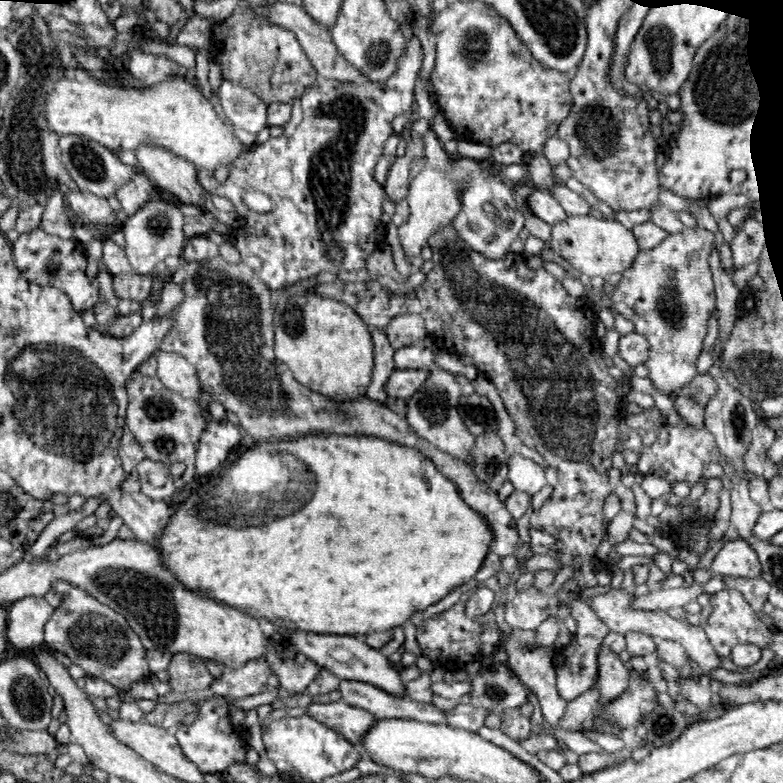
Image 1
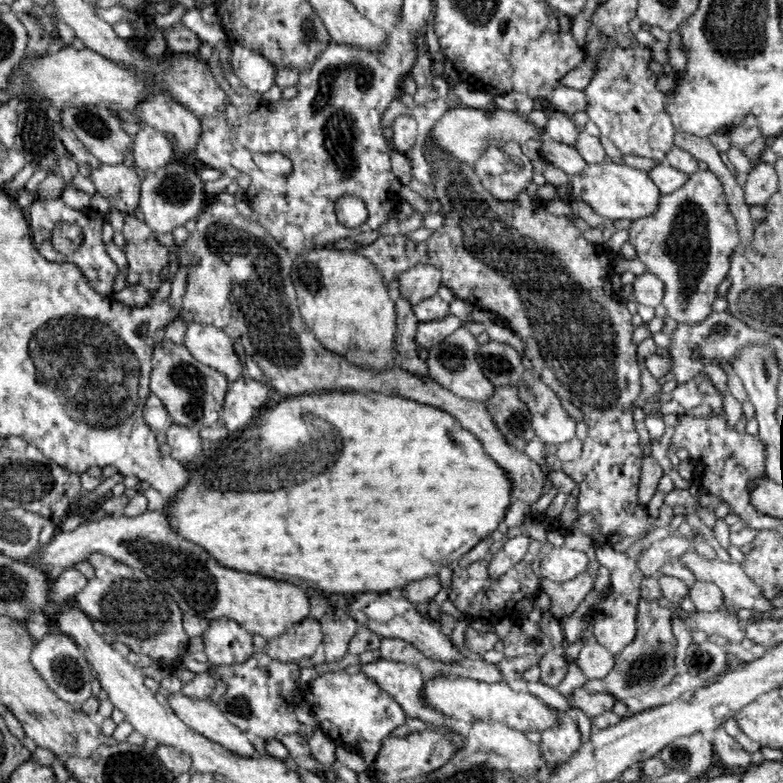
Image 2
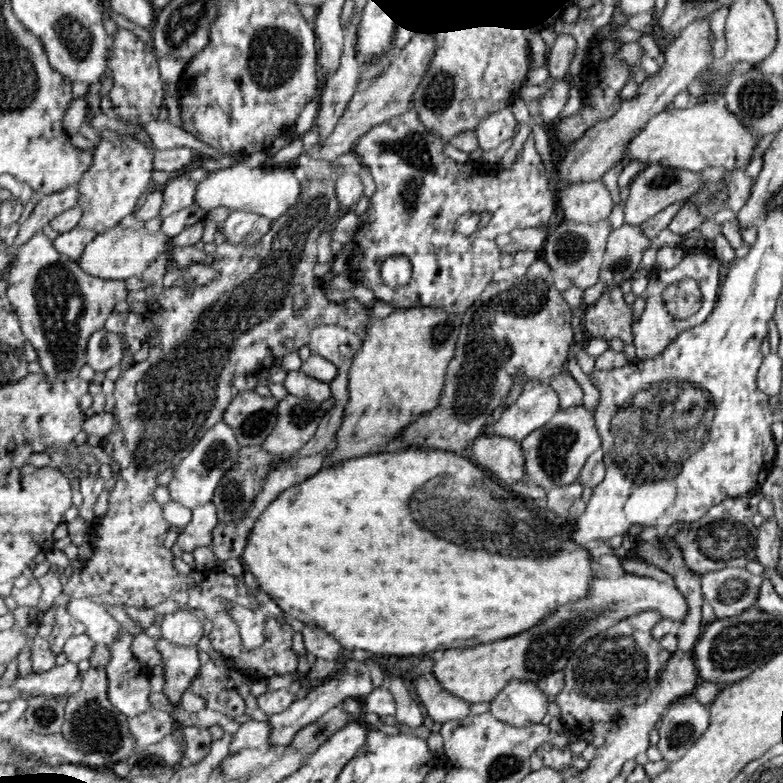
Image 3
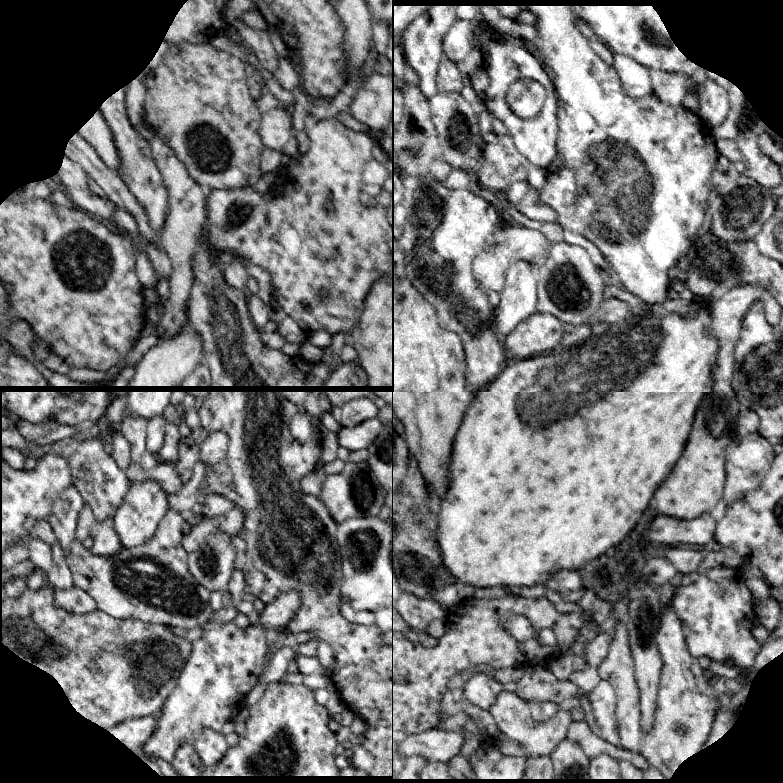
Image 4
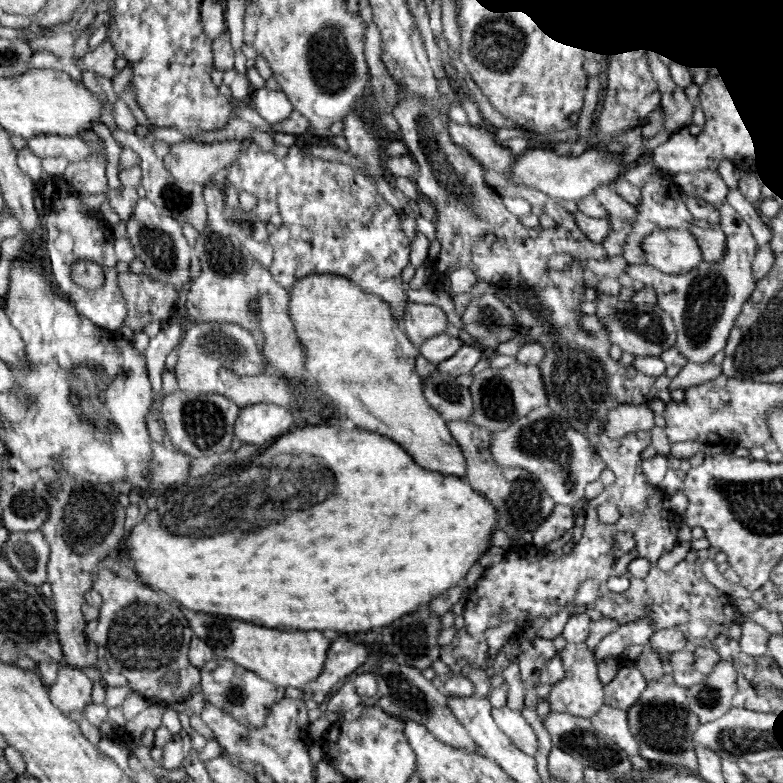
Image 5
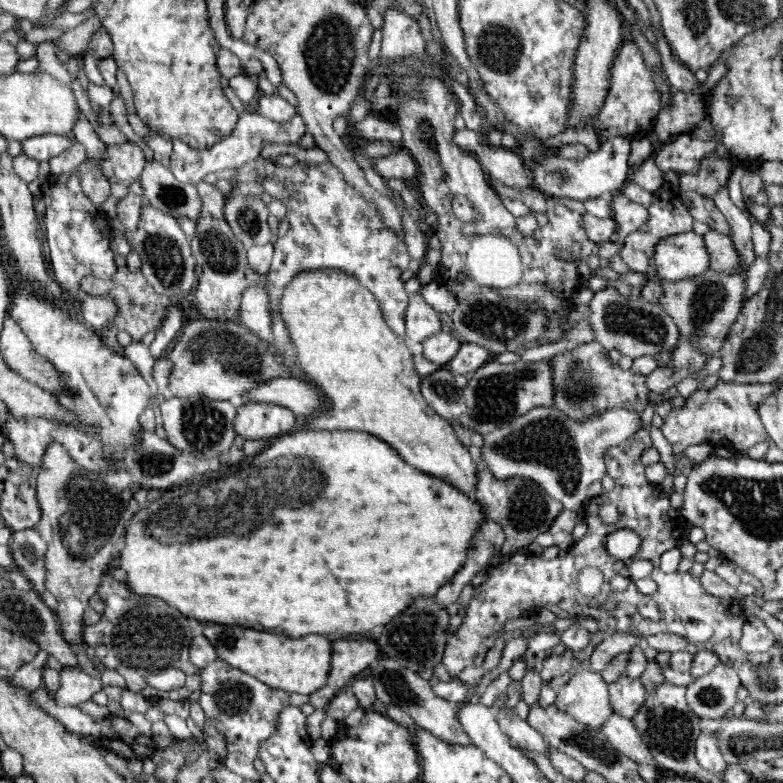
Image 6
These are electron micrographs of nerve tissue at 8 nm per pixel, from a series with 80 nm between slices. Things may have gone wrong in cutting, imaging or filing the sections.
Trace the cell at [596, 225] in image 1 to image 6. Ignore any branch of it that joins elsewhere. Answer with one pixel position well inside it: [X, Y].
[684, 256]

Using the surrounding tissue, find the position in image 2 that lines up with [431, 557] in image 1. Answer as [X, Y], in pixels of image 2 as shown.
[462, 508]

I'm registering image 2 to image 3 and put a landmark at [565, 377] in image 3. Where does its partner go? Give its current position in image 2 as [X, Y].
[182, 318]

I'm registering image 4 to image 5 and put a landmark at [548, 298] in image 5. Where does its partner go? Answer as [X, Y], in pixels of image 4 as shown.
[252, 463]

